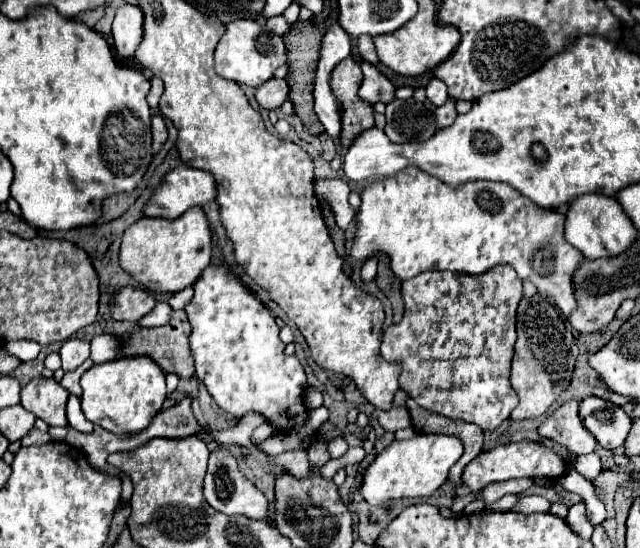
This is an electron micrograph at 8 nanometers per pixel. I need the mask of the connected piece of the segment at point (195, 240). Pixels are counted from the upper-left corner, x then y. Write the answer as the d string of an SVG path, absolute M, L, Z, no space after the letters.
M195 207L177 219L143 217L133 223L121 243L121 267L147 291L177 293L191 287L211 261L211 231L203 209Z

